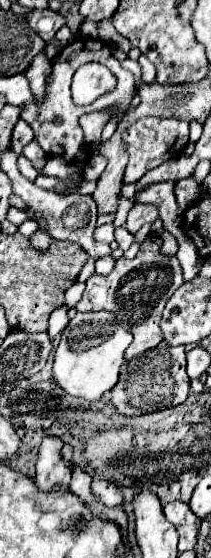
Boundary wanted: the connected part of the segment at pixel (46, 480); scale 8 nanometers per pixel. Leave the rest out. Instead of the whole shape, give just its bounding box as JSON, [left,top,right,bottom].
[36,435,70,491]

